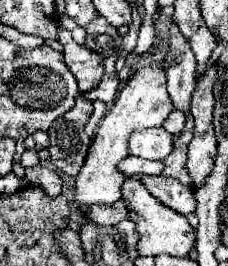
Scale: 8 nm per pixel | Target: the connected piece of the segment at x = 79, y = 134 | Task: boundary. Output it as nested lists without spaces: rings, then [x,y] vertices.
[[[77,96],[75,106],[61,118],[53,120],[49,134],[49,154],[51,162],[69,176],[75,176],[85,162],[85,152],[89,148],[89,136],[85,134],[85,124],[93,112],[93,104]]]

